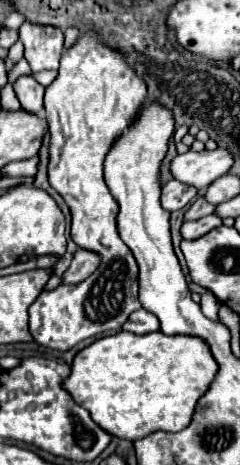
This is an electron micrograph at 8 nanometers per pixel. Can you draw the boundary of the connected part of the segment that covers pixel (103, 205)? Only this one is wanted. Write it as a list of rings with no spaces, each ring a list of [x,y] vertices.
[[[94,30],[84,32],[66,48],[58,76],[46,88],[44,102],[50,126],[48,180],[70,206],[72,240],[78,246],[96,250],[102,256],[102,264],[98,272],[76,286],[64,284],[48,294],[44,290],[30,306],[30,334],[44,348],[66,352],[86,338],[120,330],[128,316],[142,308],[138,300],[138,264],[118,234],[118,202],[104,182],[102,162],[112,142],[136,118],[144,100],[146,86],[136,70],[124,62],[122,52],[104,46]]]

